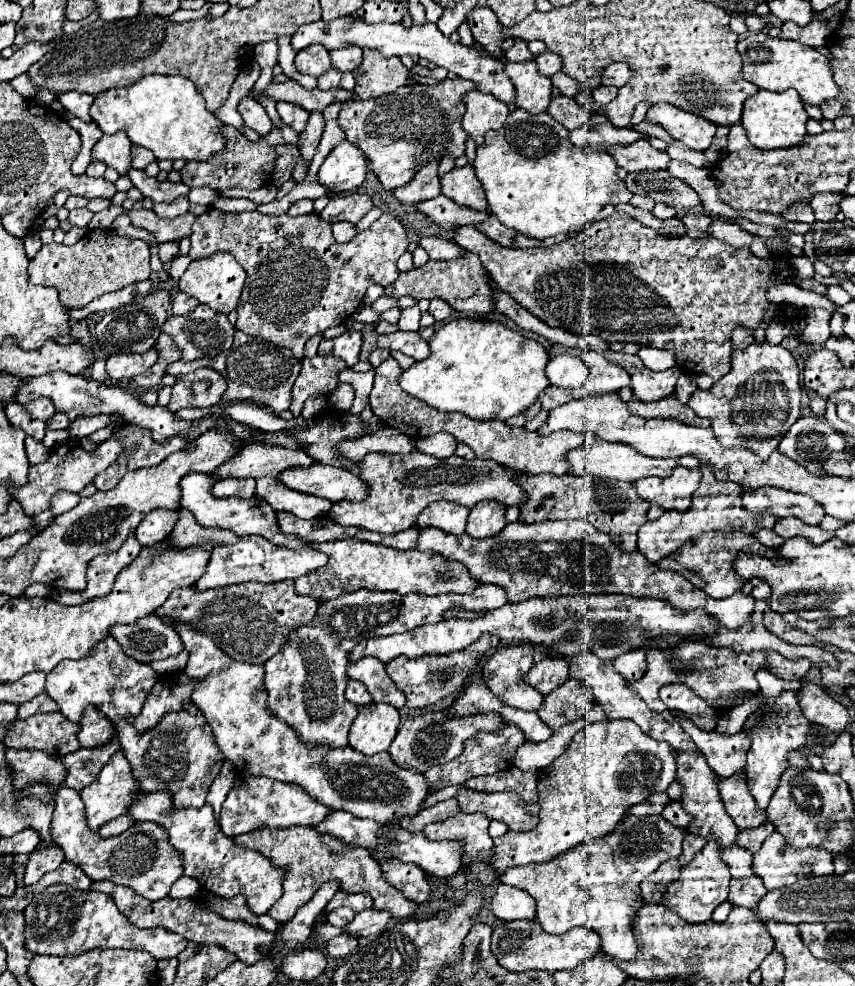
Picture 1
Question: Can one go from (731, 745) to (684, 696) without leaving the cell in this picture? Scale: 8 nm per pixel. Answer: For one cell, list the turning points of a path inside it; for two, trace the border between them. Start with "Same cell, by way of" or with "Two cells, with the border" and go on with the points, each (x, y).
Two cells, with the border (674, 713), (680, 713), (680, 715), (685, 715), (693, 724), (695, 724), (697, 728), (700, 728), (700, 731), (715, 731)

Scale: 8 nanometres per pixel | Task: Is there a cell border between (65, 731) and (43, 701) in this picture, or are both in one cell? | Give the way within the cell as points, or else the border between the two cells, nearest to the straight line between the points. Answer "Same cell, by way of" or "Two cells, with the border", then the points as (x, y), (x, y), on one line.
Two cells, with the border (18, 719), (26, 720), (31, 716), (35, 716), (35, 714), (60, 712)

